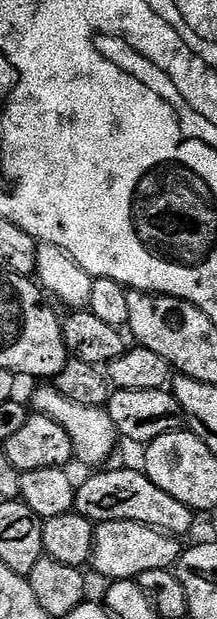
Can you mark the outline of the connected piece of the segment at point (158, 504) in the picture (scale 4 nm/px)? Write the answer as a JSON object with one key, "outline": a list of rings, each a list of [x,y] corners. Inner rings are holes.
{"outline":[[[94,470],[85,480],[77,483],[77,496],[73,502],[76,514],[87,517],[95,525],[107,521],[135,521],[174,537],[182,537],[192,529],[195,518],[193,508],[183,505],[183,501],[175,501],[171,493],[163,493],[163,489],[159,489],[159,485],[155,485],[144,470],[105,470]]]}

